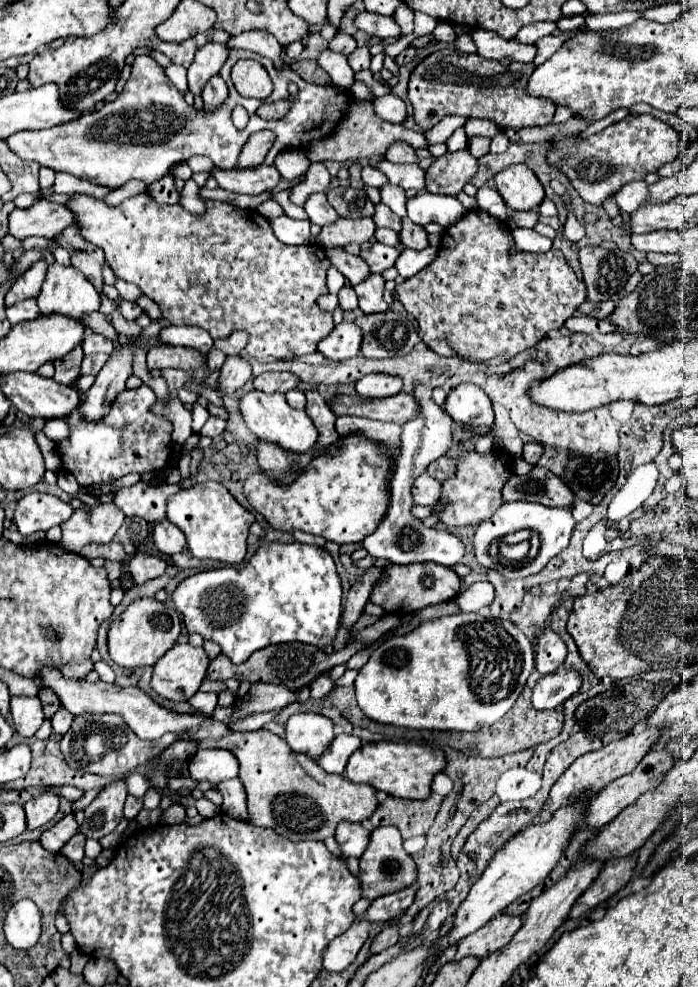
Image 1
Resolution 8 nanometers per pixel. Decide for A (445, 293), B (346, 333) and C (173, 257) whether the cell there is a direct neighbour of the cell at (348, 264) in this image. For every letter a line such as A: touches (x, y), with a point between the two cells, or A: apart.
A: apart
B: apart
C: touches (326, 256)

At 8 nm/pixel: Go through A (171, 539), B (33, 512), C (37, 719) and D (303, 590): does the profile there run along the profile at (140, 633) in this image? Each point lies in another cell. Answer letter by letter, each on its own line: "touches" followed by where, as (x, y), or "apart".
A: apart
B: apart
C: apart
D: touches (177, 611)

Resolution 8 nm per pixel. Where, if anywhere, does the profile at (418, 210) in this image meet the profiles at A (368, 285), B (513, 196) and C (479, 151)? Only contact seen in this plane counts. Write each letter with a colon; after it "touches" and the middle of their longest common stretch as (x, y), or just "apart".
A: apart
B: apart
C: apart

